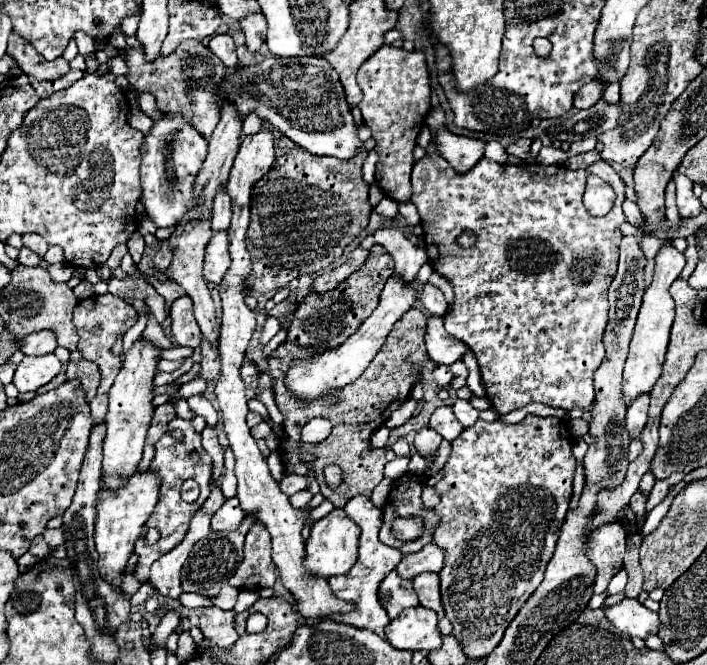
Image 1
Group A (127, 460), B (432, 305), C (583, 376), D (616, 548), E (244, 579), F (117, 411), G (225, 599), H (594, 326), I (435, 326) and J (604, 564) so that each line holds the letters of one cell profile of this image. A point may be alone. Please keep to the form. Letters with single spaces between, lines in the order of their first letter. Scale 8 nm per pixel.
A F
B
C H
D J
E
G
I

